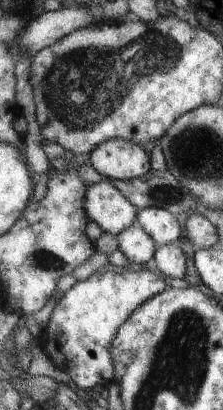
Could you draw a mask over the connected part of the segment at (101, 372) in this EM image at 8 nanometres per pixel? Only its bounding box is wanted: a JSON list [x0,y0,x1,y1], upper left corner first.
[45,266,168,390]

